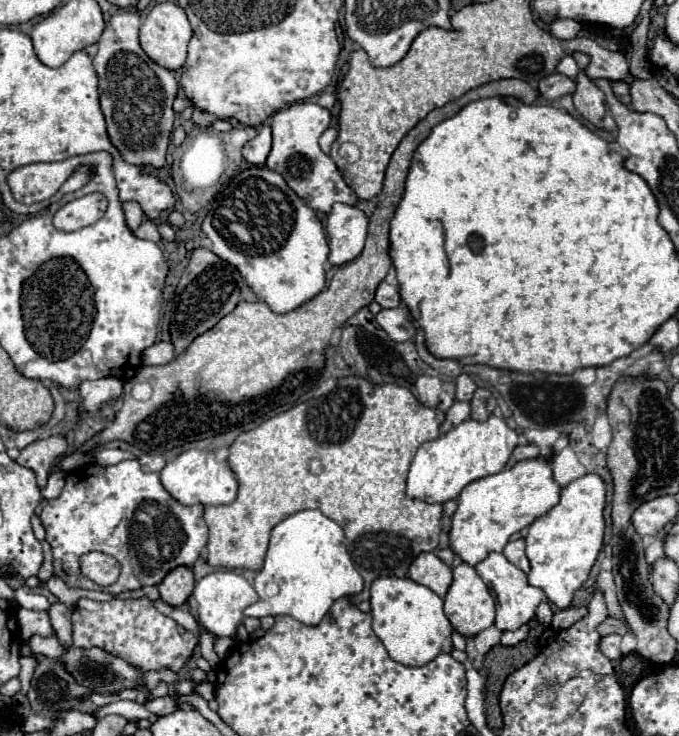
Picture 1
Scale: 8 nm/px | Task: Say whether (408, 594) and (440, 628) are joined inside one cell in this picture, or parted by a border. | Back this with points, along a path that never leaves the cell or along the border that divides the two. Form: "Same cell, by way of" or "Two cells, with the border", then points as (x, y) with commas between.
Same cell, by way of (427, 612)

